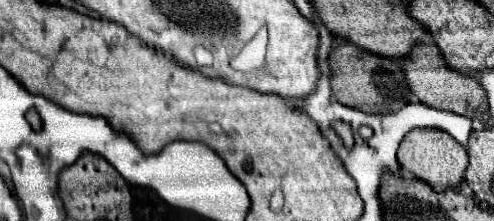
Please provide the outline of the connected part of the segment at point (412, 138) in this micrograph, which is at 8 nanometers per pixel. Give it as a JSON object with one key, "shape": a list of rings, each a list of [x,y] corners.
{"shape":[[[413,129],[403,139],[397,157],[401,167],[405,167],[411,175],[425,181],[439,193],[445,189],[457,189],[465,181],[465,169],[469,163],[465,147],[457,145],[457,141],[447,133],[441,133],[435,129]]]}

